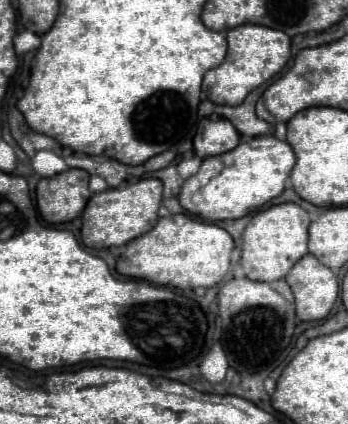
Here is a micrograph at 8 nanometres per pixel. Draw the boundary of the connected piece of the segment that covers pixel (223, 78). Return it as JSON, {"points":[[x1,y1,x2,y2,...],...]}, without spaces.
{"points":[[243,24,231,28,227,30,227,42,229,50,225,62,209,70,203,78,203,92,215,104,231,104,231,106,241,104,253,88,261,86,263,82,279,74,291,56,291,38,285,32,267,26]]}

